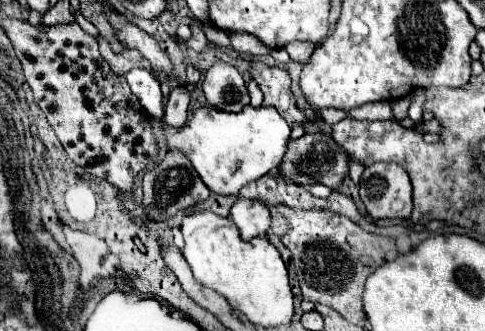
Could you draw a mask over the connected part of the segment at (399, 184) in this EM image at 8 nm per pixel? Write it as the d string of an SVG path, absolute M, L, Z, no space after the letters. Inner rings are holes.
M394 162L368 166L360 180L360 198L374 218L410 218L412 186L406 170Z

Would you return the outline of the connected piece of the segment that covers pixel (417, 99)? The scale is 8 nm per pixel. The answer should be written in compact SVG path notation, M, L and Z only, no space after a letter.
M416 90L410 96L412 96L412 104L410 104L410 110L408 110L408 118L414 124L418 124L422 120L422 98L424 98L424 90Z

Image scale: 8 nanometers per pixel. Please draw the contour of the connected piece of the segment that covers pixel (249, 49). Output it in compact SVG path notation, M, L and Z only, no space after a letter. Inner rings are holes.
M230 32L230 42L232 42L232 48L236 52L244 52L250 56L270 54L270 48L266 48L266 44L262 44L258 38L242 34L242 32Z

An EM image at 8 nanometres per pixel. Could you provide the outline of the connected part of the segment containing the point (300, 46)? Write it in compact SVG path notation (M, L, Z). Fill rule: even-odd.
M292 42L292 44L288 44L284 50L290 54L290 58L294 60L294 62L308 62L310 60L310 56L312 56L312 52L314 52L314 44L310 44L310 42Z

